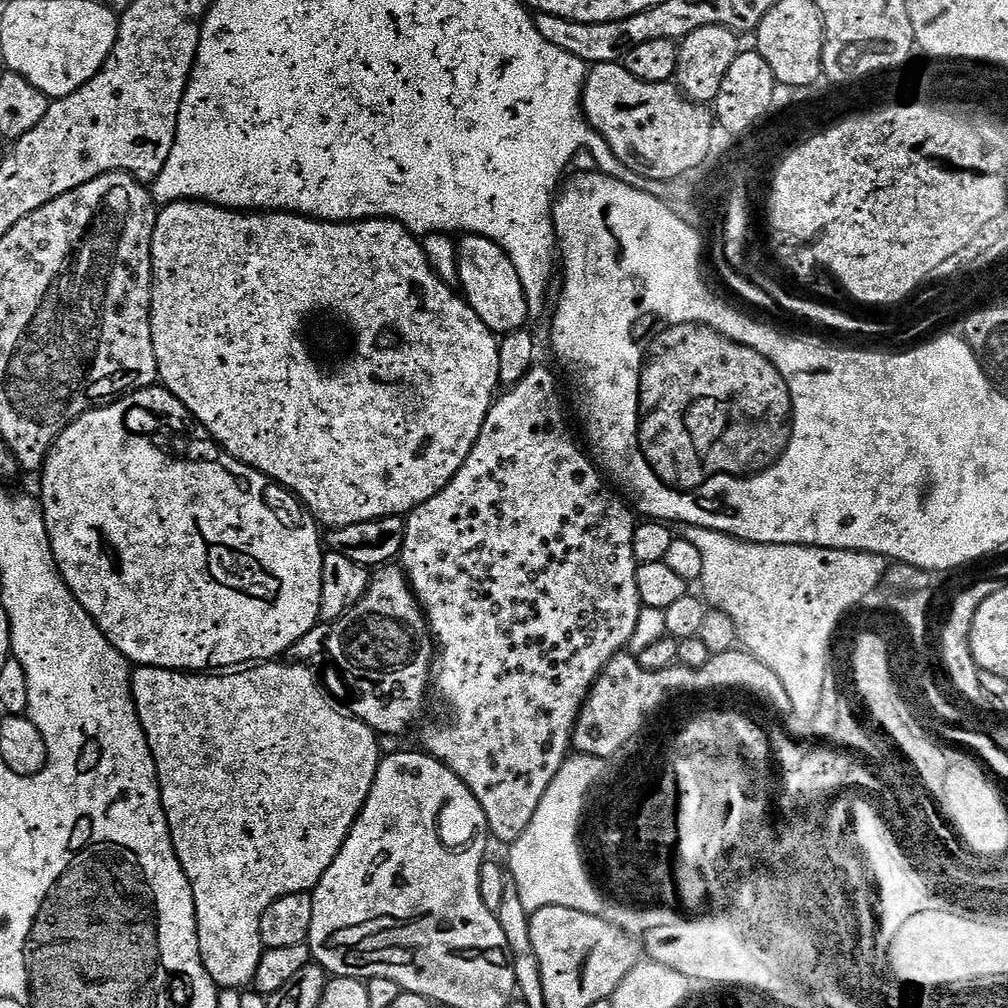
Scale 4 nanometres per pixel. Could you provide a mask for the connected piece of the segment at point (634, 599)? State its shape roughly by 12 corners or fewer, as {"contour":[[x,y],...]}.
{"contour":[[556,376],[493,403],[398,557],[512,845],[642,607]]}

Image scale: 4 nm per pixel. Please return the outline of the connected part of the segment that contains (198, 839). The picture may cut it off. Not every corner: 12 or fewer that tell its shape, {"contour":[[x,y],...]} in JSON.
{"contour":[[300,662],[141,667],[202,962],[255,981],[377,733]]}

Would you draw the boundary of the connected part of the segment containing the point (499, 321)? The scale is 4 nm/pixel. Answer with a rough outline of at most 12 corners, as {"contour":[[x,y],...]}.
{"contour":[[461,235],[458,281],[491,332],[529,323],[514,262],[490,238]]}

